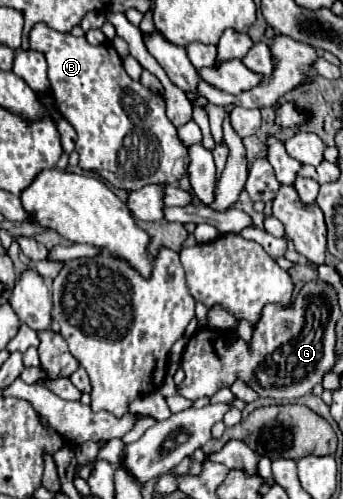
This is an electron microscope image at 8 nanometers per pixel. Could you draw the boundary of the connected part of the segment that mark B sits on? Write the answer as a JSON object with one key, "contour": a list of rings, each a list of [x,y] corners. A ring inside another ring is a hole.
{"contour":[[[35,25],[29,43],[33,51],[45,55],[49,65],[49,81],[55,97],[55,105],[63,119],[67,119],[77,131],[75,151],[79,153],[79,167],[83,171],[99,173],[117,189],[137,191],[151,183],[177,183],[187,171],[189,153],[177,139],[175,125],[165,115],[165,101],[161,95],[149,91],[139,81],[133,81],[125,69],[123,61],[111,45],[89,45],[85,37],[73,37],[71,33],[59,33],[47,25]]]}

